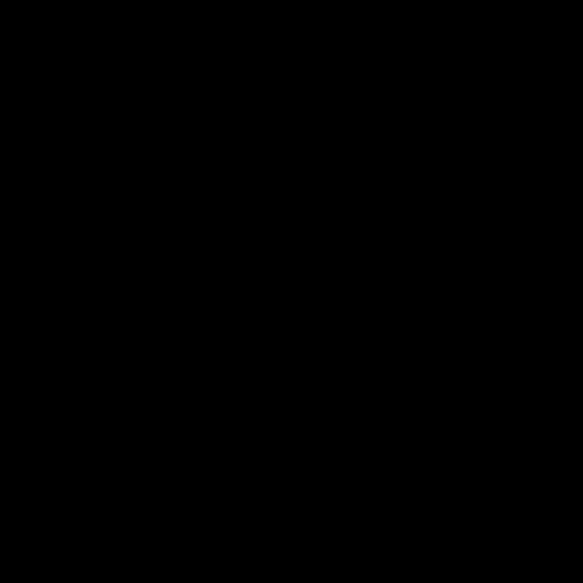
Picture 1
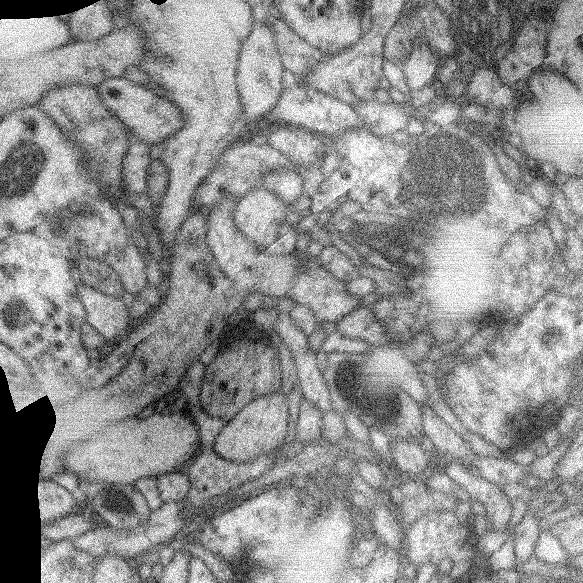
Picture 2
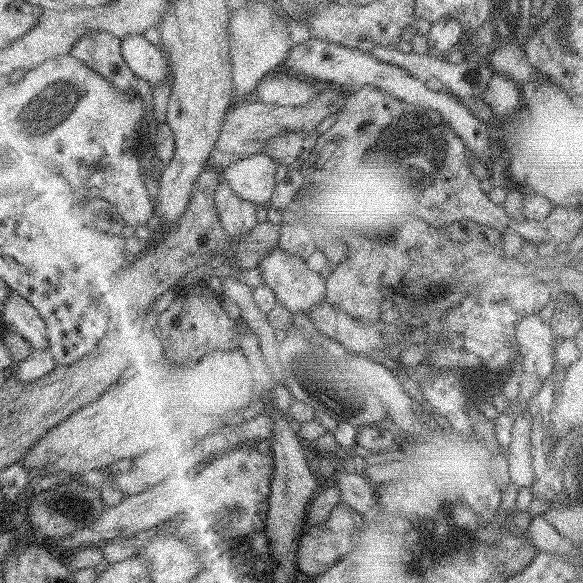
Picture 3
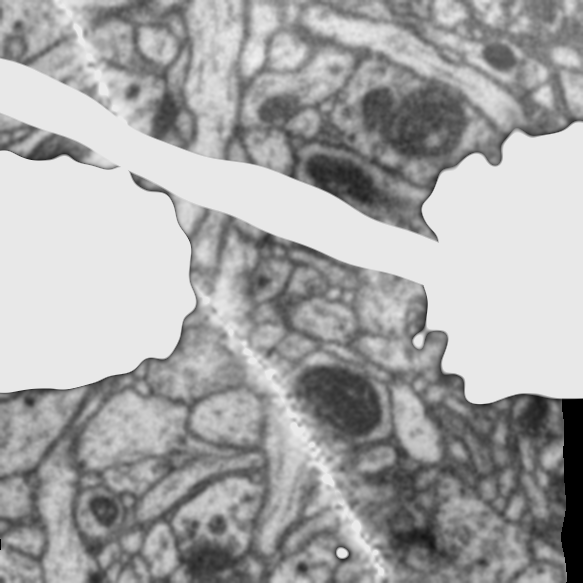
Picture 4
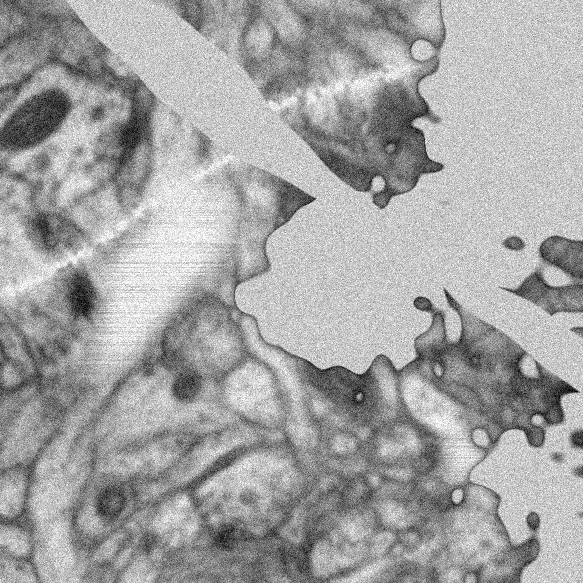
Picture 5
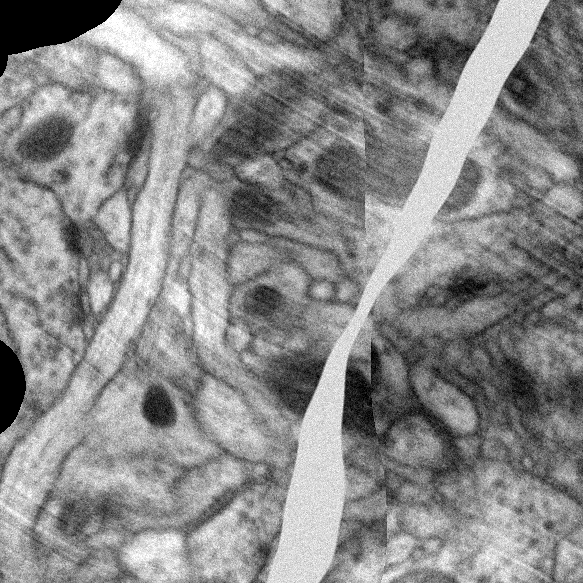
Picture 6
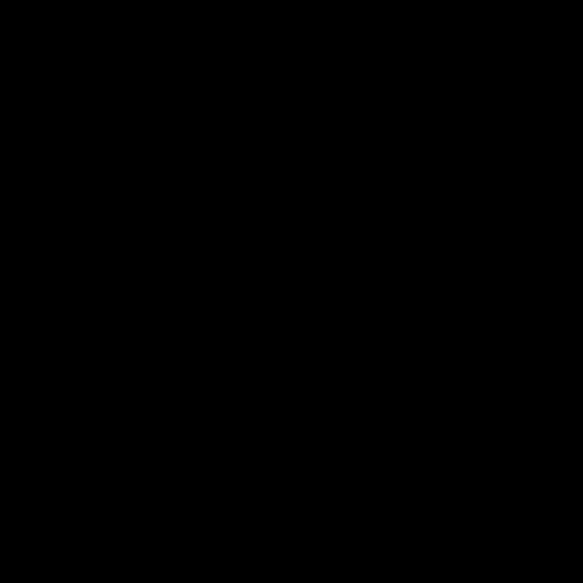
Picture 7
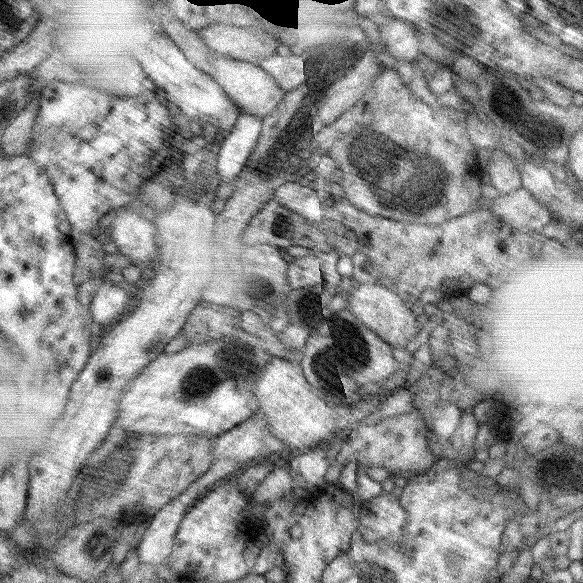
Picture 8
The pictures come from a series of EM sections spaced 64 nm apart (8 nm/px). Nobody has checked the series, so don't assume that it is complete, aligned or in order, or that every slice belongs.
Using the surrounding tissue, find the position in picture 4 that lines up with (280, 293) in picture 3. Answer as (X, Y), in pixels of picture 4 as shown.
(294, 325)

